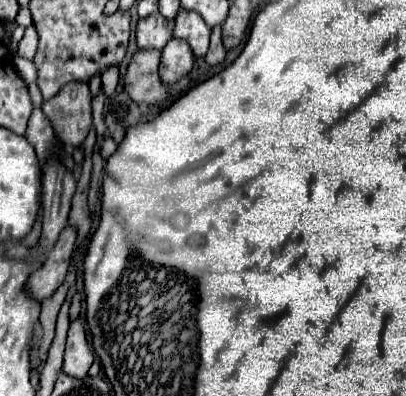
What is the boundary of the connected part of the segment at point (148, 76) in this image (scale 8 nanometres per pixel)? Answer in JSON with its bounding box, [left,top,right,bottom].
[125,50,167,106]

